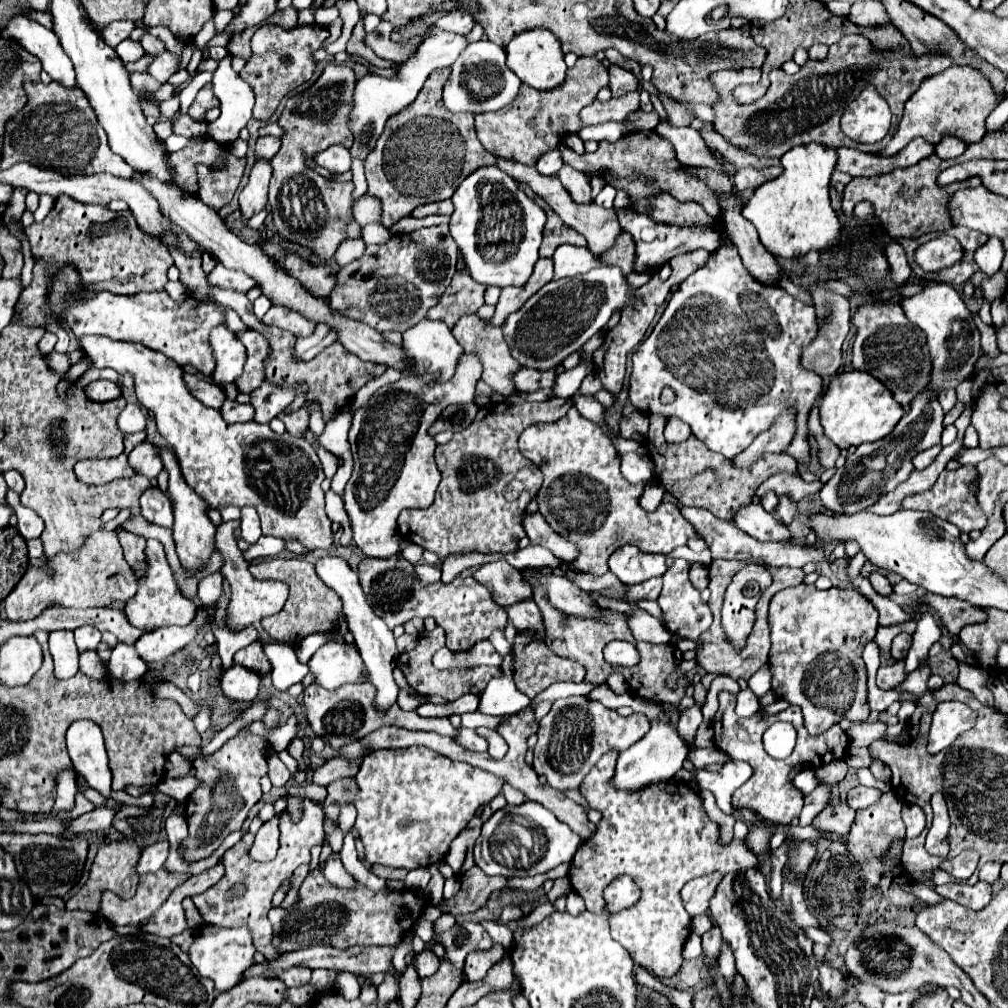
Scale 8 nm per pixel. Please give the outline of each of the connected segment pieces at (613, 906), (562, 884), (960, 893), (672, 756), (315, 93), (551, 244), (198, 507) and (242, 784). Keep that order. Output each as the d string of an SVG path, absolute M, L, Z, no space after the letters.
M619 877L605 889L605 901L609 911L625 909L639 899L639 887L631 881L631 877Z
M567 878L554 880L552 889L546 894L548 900L553 903L558 897L567 896L571 892L571 886Z
M977 881L975 885L954 882L951 883L950 887L941 885L935 891L939 895L943 895L945 899L957 901L959 905L963 905L967 909L973 909L973 911L979 911L979 909L987 907L987 903L991 901L991 885L989 883L983 883L983 881Z
M605 682L597 685L592 692L588 695L592 700L599 701L606 707L617 709L622 706L628 706L633 711L639 711L647 717L651 717L651 729L645 737L641 737L639 743L635 743L631 749L623 751L617 759L617 767L615 767L615 773L613 777L609 779L609 785L619 789L619 791L637 791L637 789L643 789L647 785L653 785L657 781L669 781L681 767L683 767L683 761L689 753L689 747L687 743L679 737L677 729L671 727L671 721L669 721L669 715L665 713L663 705L655 705L653 701L639 701L637 697L631 697L629 693L627 695L621 695L617 697L612 691L610 686Z
M327 63L319 79L307 89L301 91L297 97L289 97L285 103L285 109L279 117L279 127L283 129L281 135L281 149L277 155L271 159L273 167L273 177L269 185L269 205L273 213L273 225L277 235L283 241L307 247L317 259L329 261L337 249L337 245L345 237L359 237L361 225L355 221L351 215L351 205L353 205L353 181L329 181L327 177L321 177L313 167L307 165L307 161L313 161L315 155L329 145L343 145L351 147L353 145L353 133L349 127L349 113L353 109L353 93L355 93L357 77L349 65L337 65L337 63Z
M541 201L541 207L545 209L547 215L547 223L543 229L543 243L541 243L541 257L551 257L553 251L559 247L559 243L571 243L571 245L585 245L585 237L579 235L575 229L567 227L555 213L551 207L547 207Z
M155 445L157 455L163 461L163 469L169 473L169 499L171 499L171 507L173 507L173 539L175 539L175 547L177 547L177 555L181 559L181 565L193 573L197 571L211 555L211 537L215 535L215 525L211 523L207 511L209 505L183 481L183 473L179 467L179 461L175 457L175 453L169 447L159 447Z
M241 731L235 739L229 739L217 753L193 761L195 777L201 779L201 785L189 795L185 807L189 837L183 841L183 845L187 845L183 857L187 861L199 861L209 857L229 833L241 829L249 809L261 799L259 779L267 773L267 761L263 757L265 745L265 739Z

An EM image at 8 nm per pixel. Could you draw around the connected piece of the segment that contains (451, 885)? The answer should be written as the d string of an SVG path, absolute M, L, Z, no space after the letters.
M453 876L447 879L444 883L444 888L443 888L444 899L452 898L460 890L460 887L461 883L457 876Z

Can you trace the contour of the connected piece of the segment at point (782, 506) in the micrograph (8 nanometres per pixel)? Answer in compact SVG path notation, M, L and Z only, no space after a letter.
M781 497L779 499L779 507L777 507L777 517L785 523L785 525L789 525L791 521L793 521L793 517L795 517L795 511L797 511L797 503L793 503L793 501L789 501L787 497Z

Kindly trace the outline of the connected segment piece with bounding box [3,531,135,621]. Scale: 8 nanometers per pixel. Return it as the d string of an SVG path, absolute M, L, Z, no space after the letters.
M95 531L85 541L77 555L61 555L55 561L47 561L55 577L47 577L37 569L27 569L19 585L3 599L3 611L9 621L27 621L37 617L45 605L67 607L105 607L107 601L127 601L135 595L135 573L123 559L121 545L113 531Z

